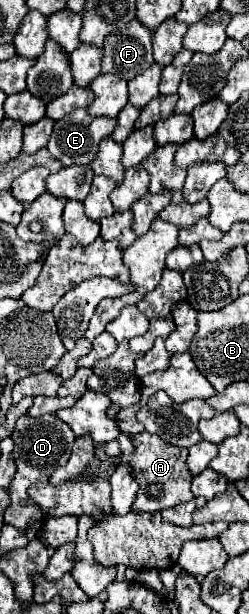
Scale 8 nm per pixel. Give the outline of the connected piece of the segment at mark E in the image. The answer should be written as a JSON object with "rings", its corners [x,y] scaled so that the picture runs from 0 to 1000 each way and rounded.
{"rings":[[[333,176],[269,186],[221,199],[221,212],[189,235],[189,244],[253,267],[365,267],[390,251],[398,231],[446,221],[462,192],[365,192]]]}

